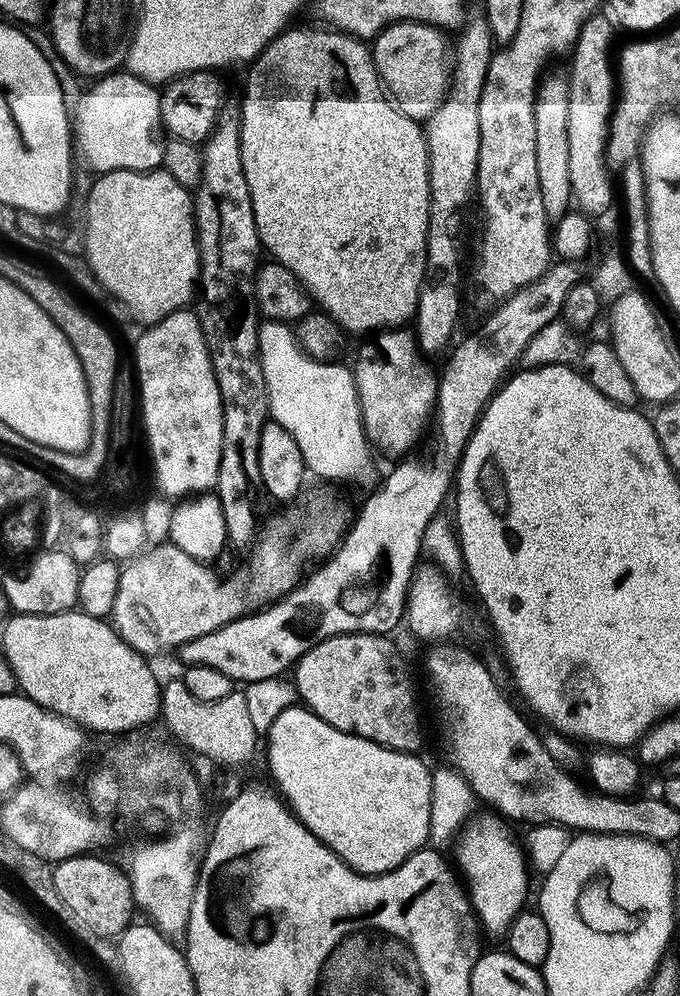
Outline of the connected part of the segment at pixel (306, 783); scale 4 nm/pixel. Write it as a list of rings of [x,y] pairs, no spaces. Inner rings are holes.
[[[295,706],[282,710],[278,718],[275,718],[273,724],[267,730],[266,739],[268,739],[268,768],[272,771],[272,776],[276,779],[275,787],[279,795],[288,798],[292,788],[316,788],[304,800],[304,812],[302,819],[304,824],[322,843],[325,844],[336,856],[340,856],[356,872],[362,872],[366,876],[381,876],[384,872],[392,872],[406,858],[410,858],[419,848],[425,847],[429,843],[428,831],[430,830],[430,790],[432,789],[432,772],[427,768],[418,757],[412,756],[411,751],[399,752],[378,746],[366,738],[358,738],[330,726],[322,718],[318,718],[310,709],[303,706]]]

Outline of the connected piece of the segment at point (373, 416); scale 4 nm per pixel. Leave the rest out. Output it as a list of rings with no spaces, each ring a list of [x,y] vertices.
[[[401,326],[373,335],[369,340],[372,340],[369,344],[361,346],[360,353],[356,356],[356,364],[354,363],[356,393],[360,396],[360,417],[364,423],[364,433],[375,447],[377,444],[382,451],[400,458],[411,453],[408,451],[419,442],[420,435],[426,432],[433,419],[438,376],[420,361],[422,353],[415,331]]]

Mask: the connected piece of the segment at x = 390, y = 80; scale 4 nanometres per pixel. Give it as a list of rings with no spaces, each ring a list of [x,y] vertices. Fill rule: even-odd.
[[[415,22],[389,24],[375,37],[370,51],[383,87],[397,108],[414,121],[424,122],[446,95],[444,40],[439,27]]]

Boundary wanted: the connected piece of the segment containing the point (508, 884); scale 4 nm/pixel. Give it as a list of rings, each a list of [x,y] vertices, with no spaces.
[[[477,815],[460,829],[454,841],[455,863],[458,868],[460,863],[459,871],[466,881],[468,899],[472,901],[472,910],[483,931],[504,934],[511,926],[512,919],[527,905],[524,903],[528,900],[530,864],[525,849],[521,845],[519,848],[515,838],[508,836],[509,825],[499,815],[488,815],[492,816]]]

